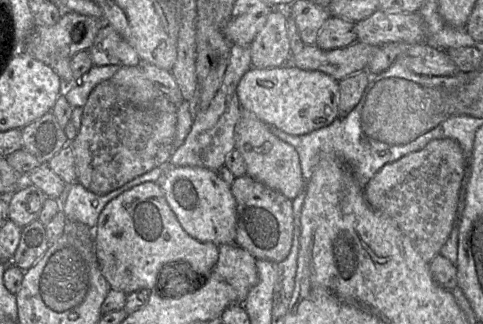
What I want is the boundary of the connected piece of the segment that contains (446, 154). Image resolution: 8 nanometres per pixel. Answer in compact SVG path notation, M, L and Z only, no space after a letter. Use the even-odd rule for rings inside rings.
M434 139L422 149L385 164L368 182L364 196L369 206L392 218L429 263L447 241L457 211L465 158L453 139Z

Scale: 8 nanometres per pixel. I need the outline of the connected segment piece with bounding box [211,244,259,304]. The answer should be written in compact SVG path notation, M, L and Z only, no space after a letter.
M236 244L219 245L219 258L211 274L223 278L237 294L237 303L243 304L249 291L258 283L257 259Z

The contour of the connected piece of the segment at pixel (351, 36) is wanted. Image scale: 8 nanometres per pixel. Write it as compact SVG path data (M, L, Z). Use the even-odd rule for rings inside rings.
M330 16L318 32L316 45L323 50L349 46L357 41L355 23Z

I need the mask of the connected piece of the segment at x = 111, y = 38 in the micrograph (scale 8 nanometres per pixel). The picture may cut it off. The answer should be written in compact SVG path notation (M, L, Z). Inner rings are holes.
M109 24L98 31L89 49L93 65L137 66L140 57L135 49Z

